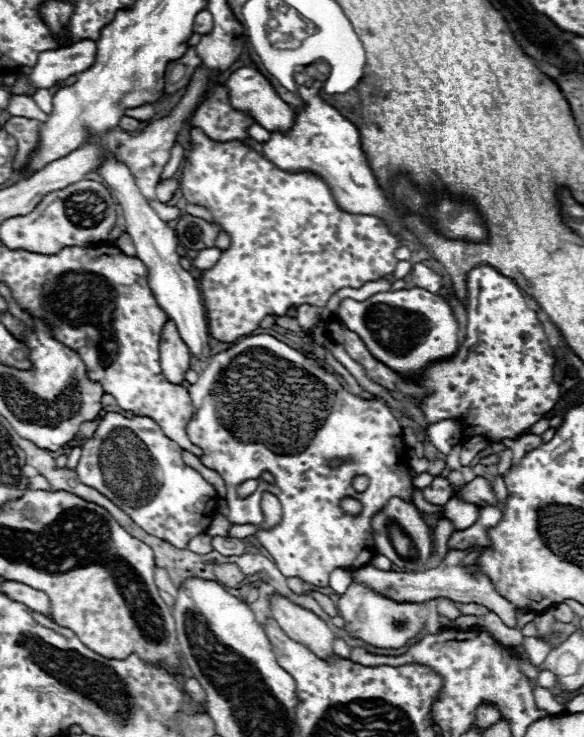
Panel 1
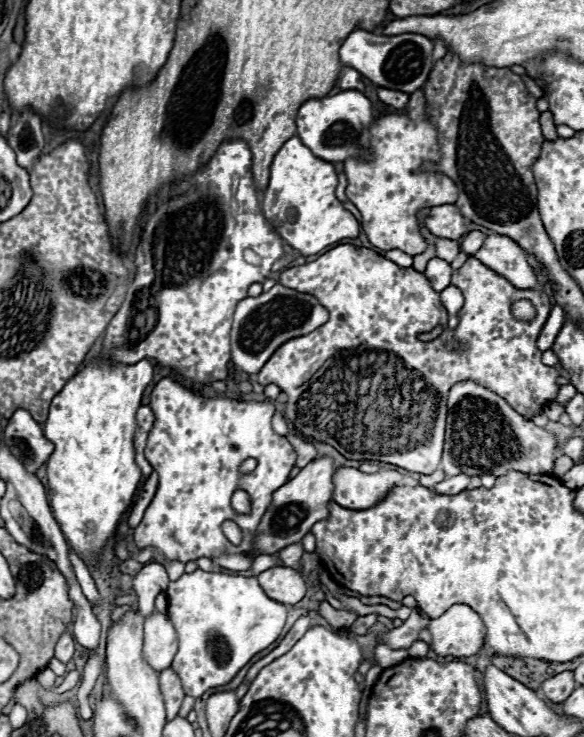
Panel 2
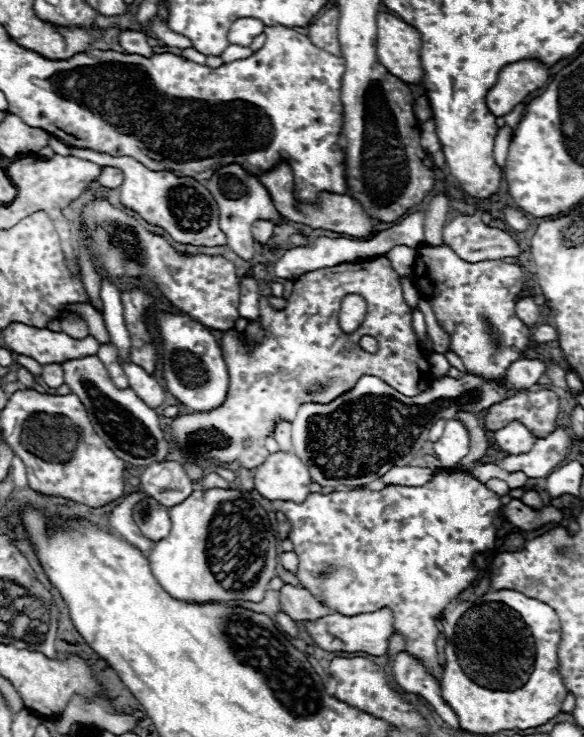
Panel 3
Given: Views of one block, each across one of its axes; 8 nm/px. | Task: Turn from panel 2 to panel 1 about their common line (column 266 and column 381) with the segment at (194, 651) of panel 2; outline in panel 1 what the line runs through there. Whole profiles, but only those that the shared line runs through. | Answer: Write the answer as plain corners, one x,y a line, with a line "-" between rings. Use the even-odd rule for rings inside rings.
350,584
348,590
340,596
340,600
336,602
340,616
346,620
346,630
356,636
362,638
364,642
378,646
378,648
400,648
404,644
408,644
412,638
416,638
426,622
418,616
420,612
420,604
414,602
392,602
360,584

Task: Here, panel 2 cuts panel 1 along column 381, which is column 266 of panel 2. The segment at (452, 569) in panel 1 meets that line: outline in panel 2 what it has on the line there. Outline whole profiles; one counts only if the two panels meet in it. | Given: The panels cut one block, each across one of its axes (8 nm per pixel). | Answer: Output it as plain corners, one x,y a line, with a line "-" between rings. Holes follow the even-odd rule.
274,566
270,570
264,570
262,574
258,574
258,582
272,600
286,606
300,602
306,594
304,576
292,568

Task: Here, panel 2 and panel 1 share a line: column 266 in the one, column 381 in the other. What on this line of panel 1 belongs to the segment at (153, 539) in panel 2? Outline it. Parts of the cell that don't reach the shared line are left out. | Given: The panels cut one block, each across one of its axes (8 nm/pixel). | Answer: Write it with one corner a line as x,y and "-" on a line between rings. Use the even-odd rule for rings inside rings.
270,334
246,336
232,348
214,354
208,360
208,366
200,372
198,382
192,384
188,392
196,404
196,412
188,422
188,438
192,444
204,450
200,458
202,464
210,470
216,470
226,482
226,502
230,506
226,518
232,524
262,524
262,492
268,490
278,496
282,504
282,522
268,530
256,532
256,538
270,552
276,566
286,578
300,576
304,582
310,582
314,586
328,586
328,576
334,568
354,570
374,558
376,552
370,528
372,516
380,512
394,496
412,500
414,488
408,476
410,458
404,458
406,446
402,442
402,428
382,400
364,400
346,392
334,374
326,372
314,360
306,358
-
332,458
354,458
354,464
358,466
340,466
332,470
328,468
328,462
-
266,470
274,476
274,484
260,484
250,498
240,500
236,496
236,486
244,480
260,478
260,474
-
354,476
368,476
370,486
364,492
356,492
352,488
-
344,496
360,500
362,514
356,518
344,514
340,510
340,500

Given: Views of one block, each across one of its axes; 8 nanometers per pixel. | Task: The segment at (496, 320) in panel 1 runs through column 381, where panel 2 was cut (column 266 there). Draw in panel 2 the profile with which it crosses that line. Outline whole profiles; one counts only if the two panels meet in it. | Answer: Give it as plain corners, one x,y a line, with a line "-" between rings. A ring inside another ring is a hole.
340,244
310,264
284,270
278,282
296,292
314,296
328,310
330,316
326,324
322,324
310,334
284,342
270,356
262,372
258,372
258,382
262,386
278,384
284,392
290,392
292,388
306,384
320,368
320,364
328,360
328,356
336,356
336,352
340,350
350,350
364,344
364,348
358,348
358,352
346,358
346,362
342,360
344,368
340,368
340,372
326,372
326,380
316,380
308,392
300,392
300,404
292,404
292,408
288,406
284,410
284,418
292,422
294,430
298,430
300,434
310,434
320,442
332,444
346,458
357,461
378,460
410,472
432,474
440,466
444,424
448,412
446,398
452,384
460,380
482,382
528,420
540,414
542,408
552,402
560,390
560,386
556,384
560,372
554,366
542,364
542,352
536,346
536,338
546,324
552,308
550,296
542,290
522,290
512,286
508,280
504,280
500,274
496,274
472,256
464,262
460,270
452,274
452,284
458,286
464,294
464,306
458,312
456,330
448,328
448,312
442,306
440,294
430,286
424,274
416,272
414,268
400,268
398,264
370,248
-
518,300
532,302
536,310
536,316
532,320
522,322
512,314
510,306
-
450,338
458,338
460,342
468,344
466,350
450,352
446,348
-
402,354
410,354
408,364
402,362

